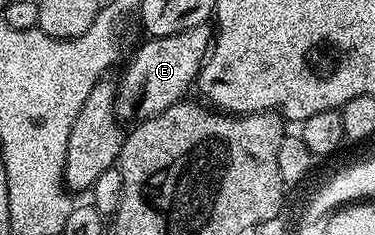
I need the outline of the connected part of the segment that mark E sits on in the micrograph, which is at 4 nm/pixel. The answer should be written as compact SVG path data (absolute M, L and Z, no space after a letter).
M204 23L177 35L151 37L131 57L123 78L117 81L117 112L120 122L138 123L173 107L188 96L187 88L196 84L199 69L213 44L213 29Z

